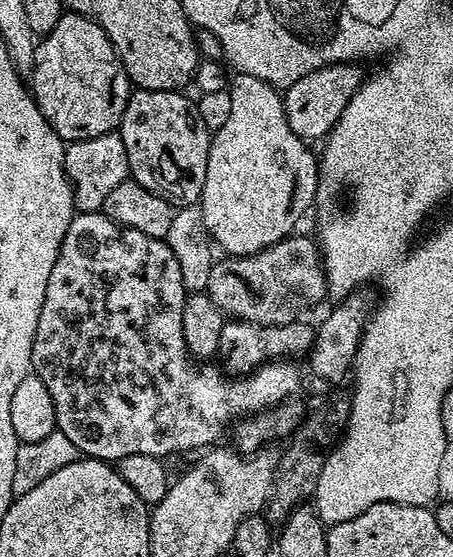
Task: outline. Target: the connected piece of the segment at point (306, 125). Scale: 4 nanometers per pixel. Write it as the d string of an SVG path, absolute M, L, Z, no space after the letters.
M338 62L336 66L318 65L298 82L288 83L284 87L283 97L291 132L306 140L324 139L339 120L339 116L343 116L343 108L347 108L351 96L361 87L363 73L357 66L360 65L347 62Z

